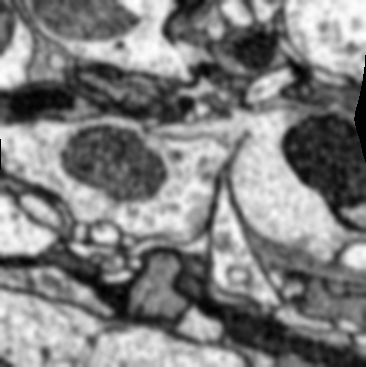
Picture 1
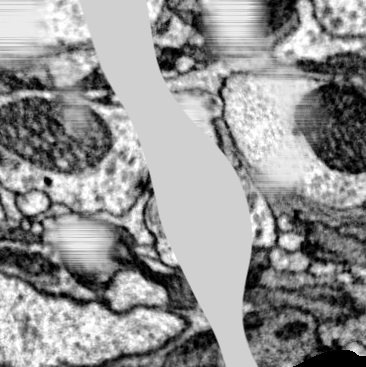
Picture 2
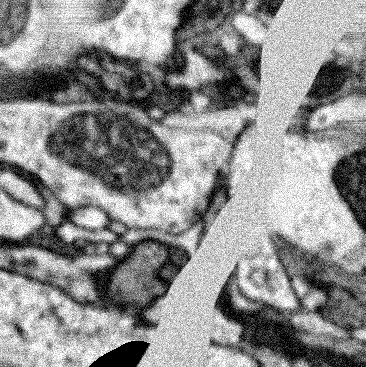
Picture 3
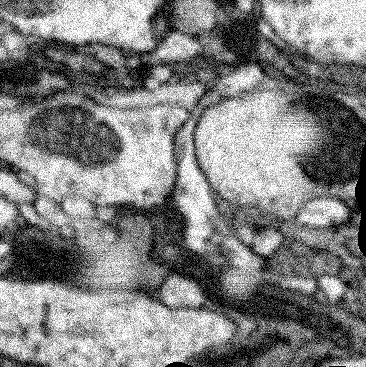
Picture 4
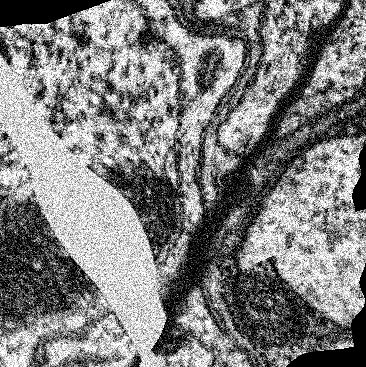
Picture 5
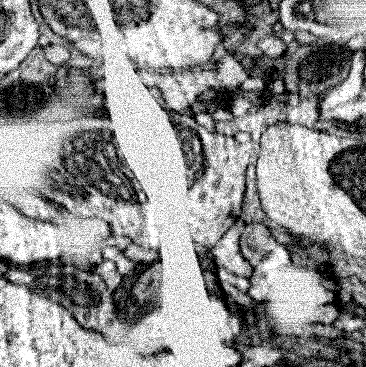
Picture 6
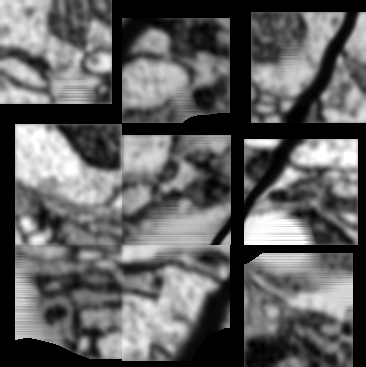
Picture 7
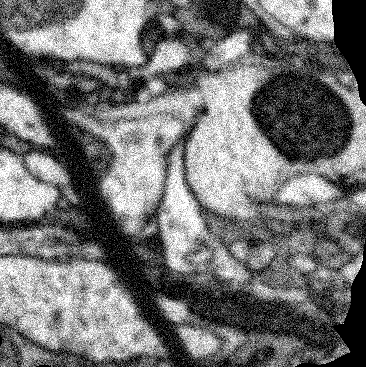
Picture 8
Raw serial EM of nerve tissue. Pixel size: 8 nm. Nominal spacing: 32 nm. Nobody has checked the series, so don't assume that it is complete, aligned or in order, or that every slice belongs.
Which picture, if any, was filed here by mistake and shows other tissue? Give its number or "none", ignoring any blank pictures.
5

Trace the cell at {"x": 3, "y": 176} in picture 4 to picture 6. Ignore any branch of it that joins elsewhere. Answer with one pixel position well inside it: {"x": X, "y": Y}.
{"x": 32, "y": 206}

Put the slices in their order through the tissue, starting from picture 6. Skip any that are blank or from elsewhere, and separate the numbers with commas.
6, 2, 7, 3, 1, 8, 4

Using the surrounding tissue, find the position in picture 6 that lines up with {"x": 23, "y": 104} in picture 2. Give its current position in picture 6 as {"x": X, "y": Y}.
{"x": 89, "y": 133}

